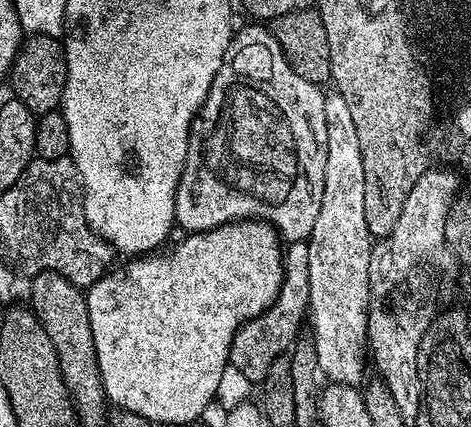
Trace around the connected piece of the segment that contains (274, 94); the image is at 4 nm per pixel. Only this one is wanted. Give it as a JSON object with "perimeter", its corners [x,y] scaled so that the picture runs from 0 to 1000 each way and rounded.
{"perimeter":[[[535,52],[529,66],[518,66],[499,77],[471,136],[471,155],[459,166],[454,192],[429,239],[429,248],[416,260],[416,274],[408,281],[408,300],[399,309],[399,358],[391,396],[382,410],[382,433],[369,464],[369,492],[374,494],[374,525],[391,532],[393,546],[435,543],[454,539],[463,529],[484,522],[488,515],[563,515],[577,527],[605,564],[652,562],[667,539],[667,518],[675,513],[675,492],[684,492],[684,445],[692,426],[692,215],[682,199],[667,192],[650,192],[641,173],[624,173],[616,145],[599,126],[599,108],[582,89],[582,80],[567,63]]]}

